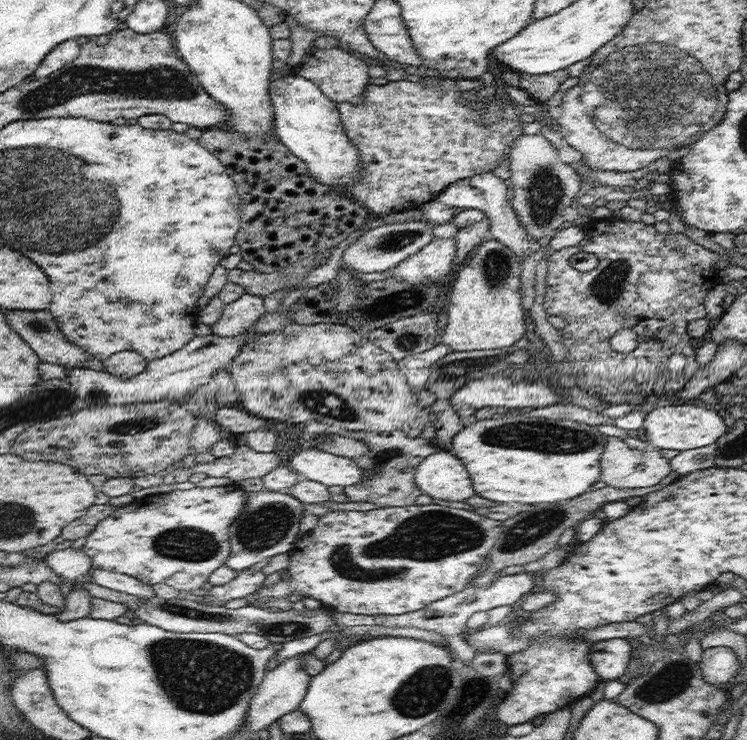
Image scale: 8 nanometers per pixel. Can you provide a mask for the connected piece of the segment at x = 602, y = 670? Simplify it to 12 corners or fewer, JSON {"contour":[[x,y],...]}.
{"contour":[[624,638],[593,643],[589,661],[603,682],[622,676],[632,646]]}

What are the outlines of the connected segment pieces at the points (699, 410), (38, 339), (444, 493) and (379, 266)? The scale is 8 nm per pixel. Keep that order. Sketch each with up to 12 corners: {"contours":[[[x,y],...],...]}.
{"contours":[[[704,406],[655,408],[650,447],[680,451],[717,443],[724,419]],[[4,310],[40,360],[67,371],[92,360],[48,310]],[[451,451],[420,461],[414,482],[450,502],[474,496],[471,476]],[[423,219],[388,223],[344,251],[357,272],[389,272],[434,238]]]}

